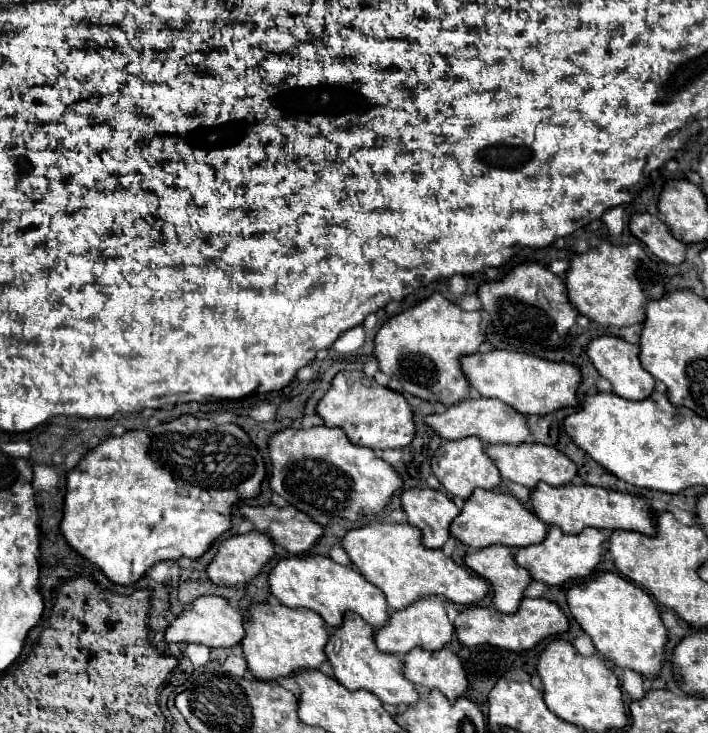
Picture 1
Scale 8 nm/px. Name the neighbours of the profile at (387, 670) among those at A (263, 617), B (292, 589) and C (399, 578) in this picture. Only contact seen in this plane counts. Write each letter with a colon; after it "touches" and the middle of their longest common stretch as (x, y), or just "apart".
A: touches (326, 644)
B: touches (357, 614)
C: apart

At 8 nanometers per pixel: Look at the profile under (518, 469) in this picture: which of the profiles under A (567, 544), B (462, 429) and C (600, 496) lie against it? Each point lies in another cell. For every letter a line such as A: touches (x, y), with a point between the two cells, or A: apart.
A: apart
B: touches (507, 443)
C: touches (549, 484)

